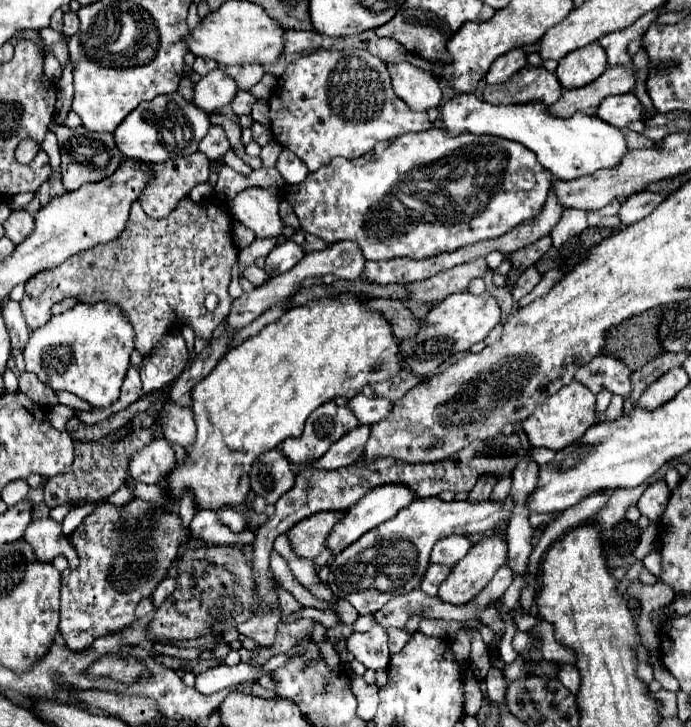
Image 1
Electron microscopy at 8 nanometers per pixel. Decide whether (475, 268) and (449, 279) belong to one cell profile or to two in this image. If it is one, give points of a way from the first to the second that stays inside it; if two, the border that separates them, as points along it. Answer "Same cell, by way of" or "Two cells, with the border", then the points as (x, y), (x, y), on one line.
Same cell, by way of (461, 275)

